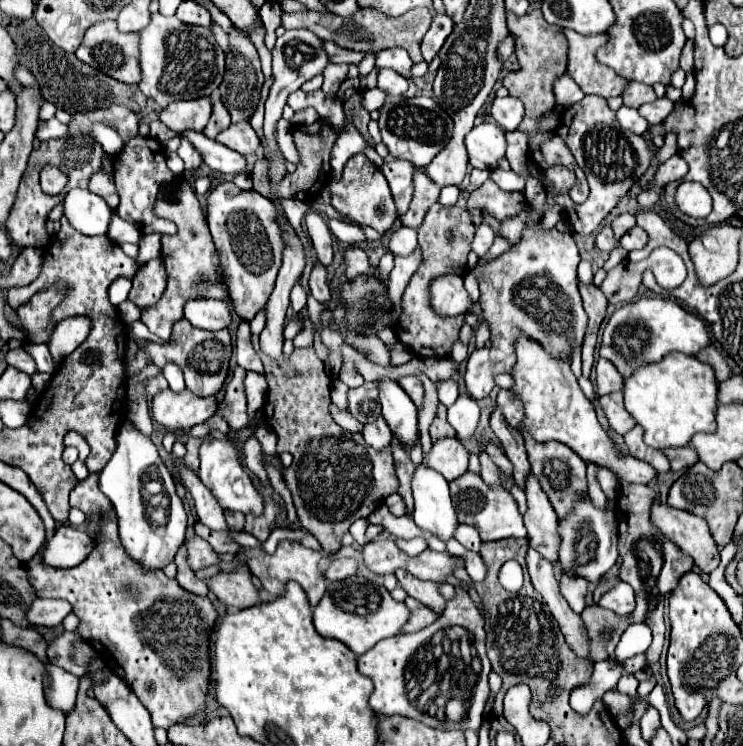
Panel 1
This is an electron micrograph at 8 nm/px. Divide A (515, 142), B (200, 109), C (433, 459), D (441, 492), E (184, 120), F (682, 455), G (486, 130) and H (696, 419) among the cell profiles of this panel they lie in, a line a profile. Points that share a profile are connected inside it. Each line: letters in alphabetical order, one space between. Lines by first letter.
A
B E
C
D
F
G
H

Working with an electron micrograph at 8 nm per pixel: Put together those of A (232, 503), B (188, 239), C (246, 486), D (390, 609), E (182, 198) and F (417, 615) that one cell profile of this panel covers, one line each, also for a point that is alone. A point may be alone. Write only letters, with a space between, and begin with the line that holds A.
A C
B E
D
F

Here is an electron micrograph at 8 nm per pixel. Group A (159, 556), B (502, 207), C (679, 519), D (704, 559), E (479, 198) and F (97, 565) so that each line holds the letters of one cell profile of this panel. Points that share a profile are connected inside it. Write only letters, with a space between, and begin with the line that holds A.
A
B E
C D
F

